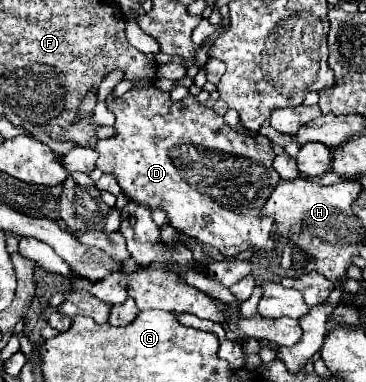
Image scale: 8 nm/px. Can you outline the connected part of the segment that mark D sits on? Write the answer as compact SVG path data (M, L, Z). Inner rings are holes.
M156 86L130 90L118 100L114 100L110 94L106 102L110 112L116 116L114 128L118 134L98 142L98 168L102 172L112 172L118 178L124 196L148 206L150 210L164 208L172 228L216 248L226 258L236 258L240 250L256 250L258 254L270 254L276 250L276 244L270 238L274 218L268 218L262 212L268 194L272 194L276 182L280 182L280 176L272 166L276 154L266 136L248 138L226 126L222 116L200 104L196 96L186 96L180 102L172 102L170 96L160 92ZM206 216L210 222L204 220Z

